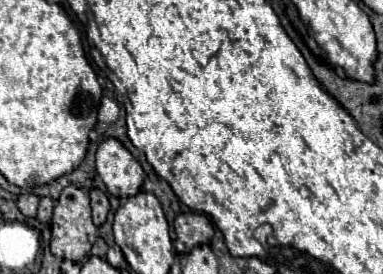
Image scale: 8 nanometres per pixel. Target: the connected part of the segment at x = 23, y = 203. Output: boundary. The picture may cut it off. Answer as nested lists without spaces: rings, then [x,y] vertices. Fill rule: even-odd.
[[[28,193],[28,195],[20,195],[20,197],[18,197],[18,201],[16,201],[16,205],[18,205],[18,209],[22,211],[22,215],[24,215],[24,217],[36,217],[38,201],[40,201],[40,199],[38,199],[36,195]]]

